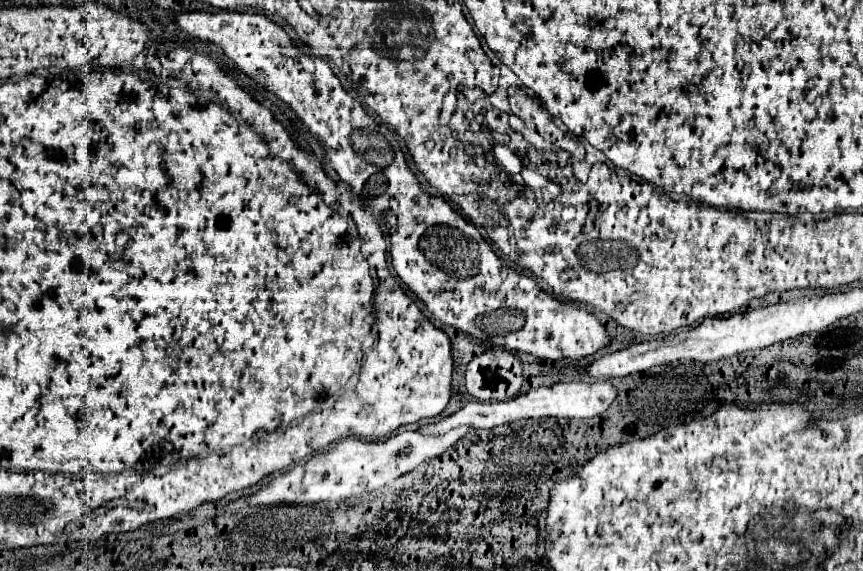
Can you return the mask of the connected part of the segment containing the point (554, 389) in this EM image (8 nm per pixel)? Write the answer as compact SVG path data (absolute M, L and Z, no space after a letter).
M605 380L605 382L557 382L553 386L539 386L531 388L527 394L519 394L517 398L505 400L505 402L469 402L449 418L443 418L437 424L421 426L419 432L423 434L445 434L457 426L473 426L473 428L495 428L501 424L511 424L521 418L593 418L603 414L611 402L617 398L617 388Z

